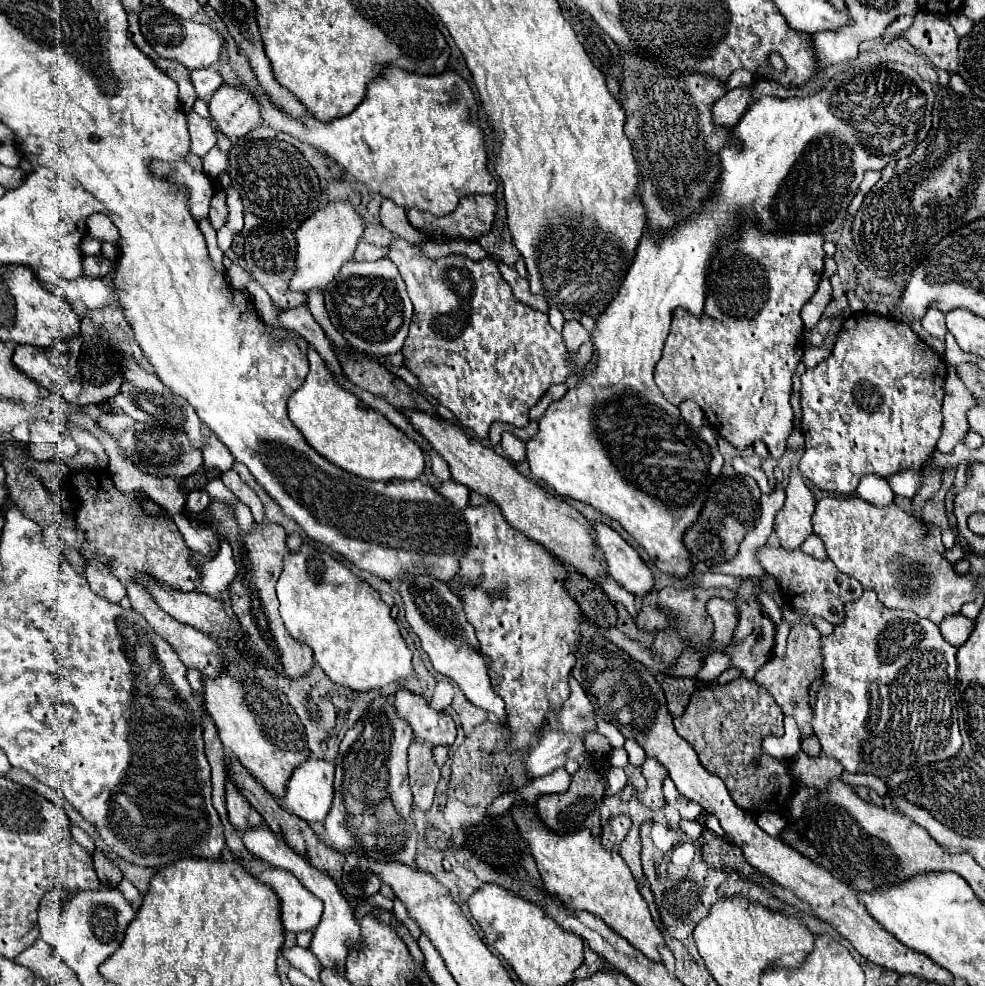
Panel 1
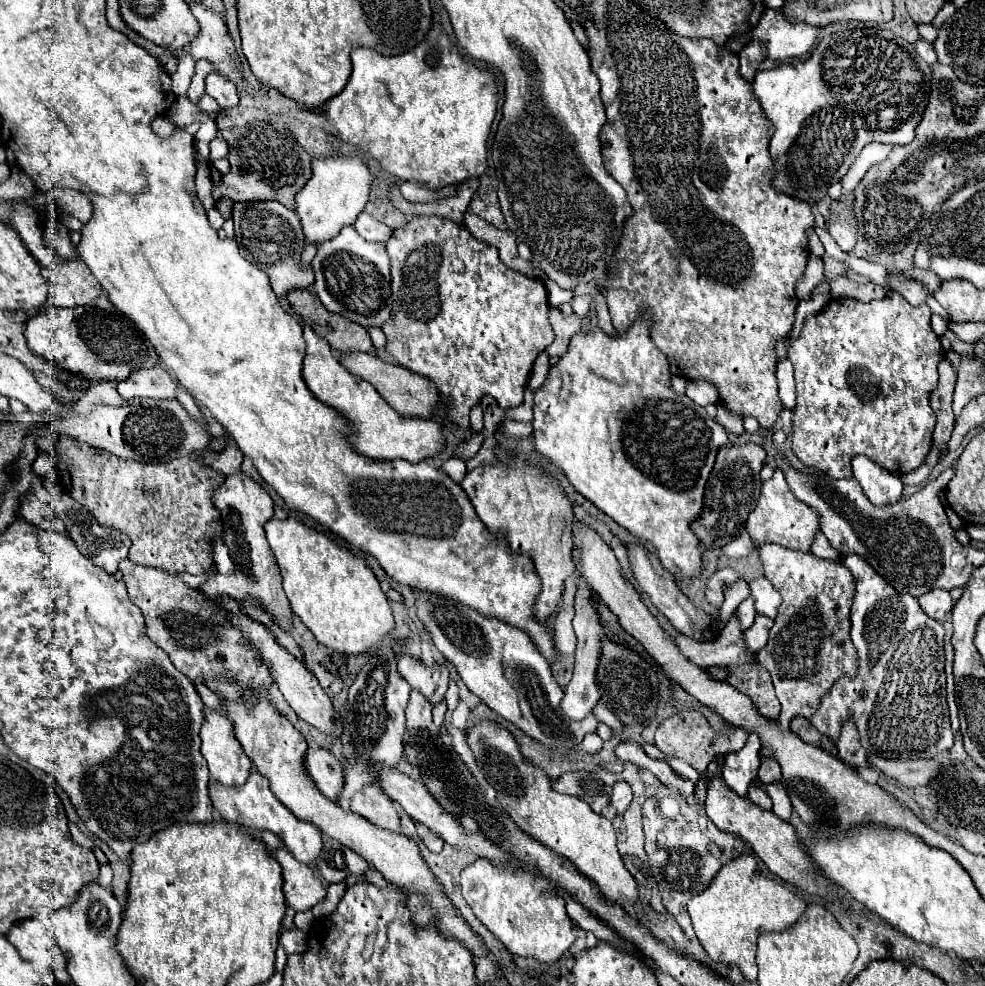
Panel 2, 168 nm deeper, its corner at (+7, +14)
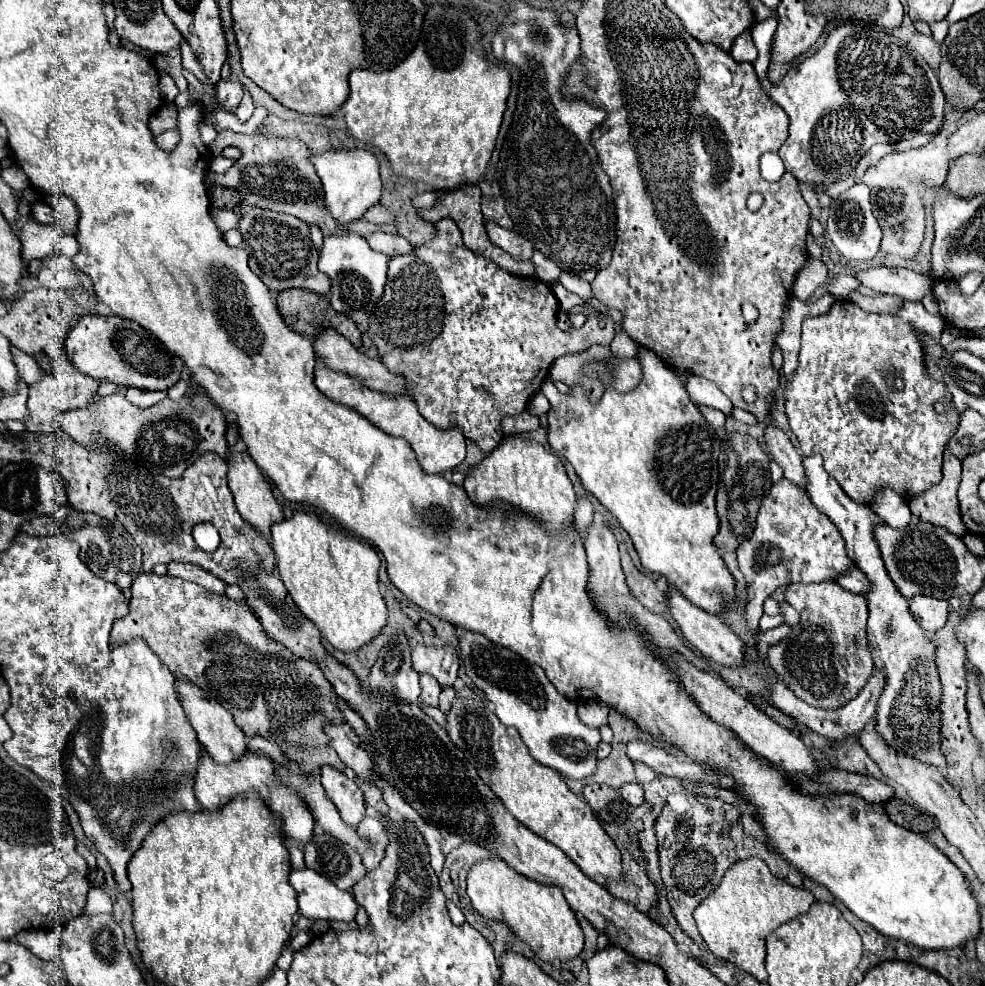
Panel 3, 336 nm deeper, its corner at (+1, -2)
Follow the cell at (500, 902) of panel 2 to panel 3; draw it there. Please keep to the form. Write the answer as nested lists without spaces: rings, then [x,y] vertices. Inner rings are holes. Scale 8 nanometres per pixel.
[[[497,856],[475,864],[467,876],[467,894],[477,914],[487,920],[505,922],[513,934],[531,946],[533,954],[553,966],[573,960],[583,950],[583,932],[573,910],[557,886],[533,882],[517,874]]]

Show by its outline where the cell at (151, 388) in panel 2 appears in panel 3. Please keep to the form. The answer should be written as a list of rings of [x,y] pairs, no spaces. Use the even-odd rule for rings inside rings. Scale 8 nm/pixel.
[[[129,388],[127,390],[127,400],[131,404],[135,404],[137,408],[149,408],[149,406],[155,406],[157,402],[165,400],[167,398],[167,392],[159,392],[159,390],[135,390],[135,388]]]

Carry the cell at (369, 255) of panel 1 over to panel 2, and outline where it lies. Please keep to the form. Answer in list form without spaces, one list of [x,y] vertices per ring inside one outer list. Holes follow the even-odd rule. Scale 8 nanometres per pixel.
[[[361,212],[361,214],[357,216],[357,220],[355,220],[353,226],[355,226],[355,230],[357,230],[367,242],[381,242],[381,244],[385,244],[385,242],[389,240],[389,236],[393,234],[393,230],[391,230],[387,224],[375,220],[375,218],[369,216],[367,212]]]

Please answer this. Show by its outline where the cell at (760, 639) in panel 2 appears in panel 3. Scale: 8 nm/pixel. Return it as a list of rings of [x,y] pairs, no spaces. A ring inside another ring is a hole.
[[[781,624],[781,626],[773,628],[773,630],[761,632],[761,634],[759,634],[759,640],[757,640],[757,646],[759,646],[759,648],[765,648],[765,646],[771,646],[771,644],[777,644],[781,638],[787,636],[789,630],[791,630],[791,628],[789,628],[787,624]]]

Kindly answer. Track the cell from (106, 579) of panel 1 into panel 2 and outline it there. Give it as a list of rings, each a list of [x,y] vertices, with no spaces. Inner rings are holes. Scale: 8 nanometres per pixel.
[[[37,486],[35,494],[39,496],[41,502],[55,502],[57,516],[65,522],[67,534],[77,542],[77,548],[79,548],[79,552],[83,556],[89,556],[89,560],[93,564],[101,566],[109,574],[115,574],[117,572],[119,562],[123,558],[127,558],[127,552],[131,548],[131,540],[129,540],[129,536],[125,536],[125,532],[117,532],[115,528],[109,528],[109,526],[99,524],[97,518],[85,506],[79,506],[69,494],[57,496],[57,486]]]

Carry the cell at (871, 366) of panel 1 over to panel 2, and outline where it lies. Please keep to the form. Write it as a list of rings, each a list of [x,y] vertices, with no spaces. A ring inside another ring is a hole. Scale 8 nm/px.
[[[889,292],[885,298],[871,300],[871,302],[859,302],[853,298],[837,298],[837,300],[833,298],[821,312],[805,318],[805,324],[803,324],[799,338],[793,340],[789,346],[789,360],[793,362],[795,384],[797,384],[797,404],[791,410],[793,412],[793,438],[791,438],[791,442],[793,442],[793,452],[797,454],[797,458],[803,464],[817,468],[831,478],[851,478],[853,476],[851,474],[851,460],[857,454],[871,458],[873,462],[877,462],[879,466],[887,468],[893,474],[913,472],[915,468],[919,468],[925,462],[925,458],[933,446],[933,428],[935,428],[935,412],[929,406],[929,394],[937,386],[937,378],[939,378],[937,364],[943,358],[941,342],[939,342],[937,334],[931,330],[929,318],[931,318],[929,306],[921,304],[921,308],[913,308],[899,292]]]

